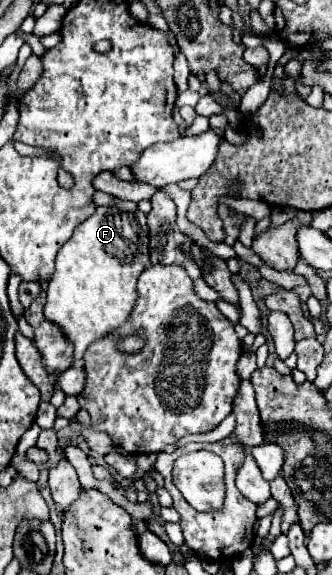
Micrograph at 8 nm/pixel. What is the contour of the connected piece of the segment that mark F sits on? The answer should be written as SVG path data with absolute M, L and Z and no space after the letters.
M116 199L108 207L96 207L94 215L88 217L74 231L72 239L62 245L56 255L56 269L48 285L48 299L44 315L62 327L64 335L74 343L74 359L82 359L86 347L96 339L108 335L120 323L124 323L136 301L136 279L148 265L148 225L146 215L138 211L134 201Z

